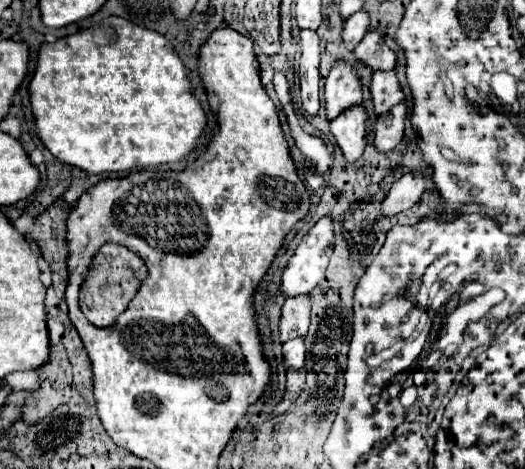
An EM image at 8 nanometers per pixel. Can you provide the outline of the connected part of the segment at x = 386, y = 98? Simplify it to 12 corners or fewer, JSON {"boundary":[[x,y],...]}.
{"boundary":[[396,69],[374,73],[372,91],[378,115],[406,99]]}

